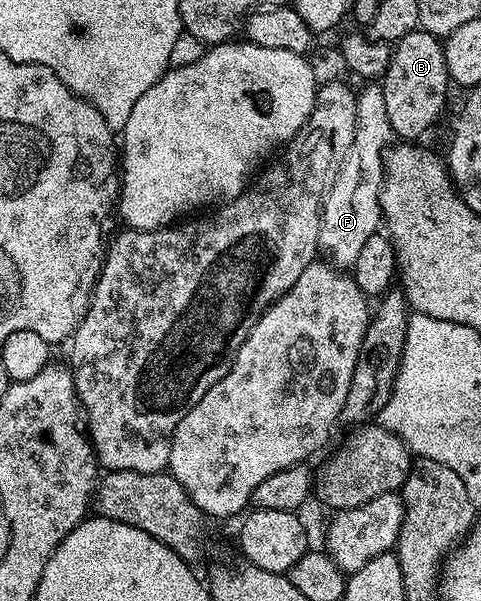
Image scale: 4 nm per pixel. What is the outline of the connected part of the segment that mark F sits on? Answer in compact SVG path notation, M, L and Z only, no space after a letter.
M366 84L363 90L357 91L356 100L356 132L352 136L352 145L348 152L344 152L344 160L340 164L340 172L336 172L336 184L326 193L326 199L322 205L322 223L320 224L320 236L318 245L321 253L327 254L329 261L339 268L353 268L356 264L356 256L360 256L362 245L368 241L368 236L379 233L383 225L382 205L380 204L380 192L382 191L382 177L384 168L382 159L392 142L394 129L388 124L388 111L384 109L384 92L381 85Z

